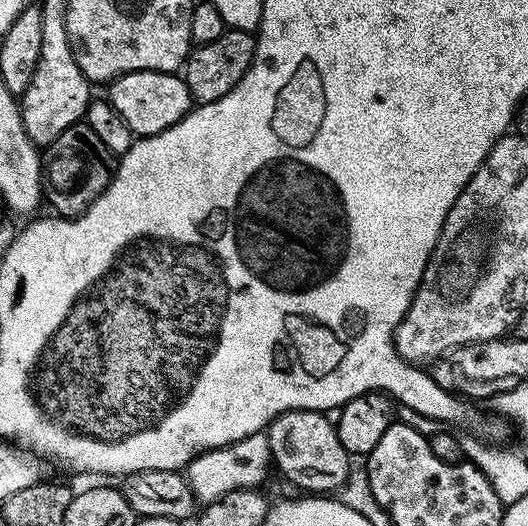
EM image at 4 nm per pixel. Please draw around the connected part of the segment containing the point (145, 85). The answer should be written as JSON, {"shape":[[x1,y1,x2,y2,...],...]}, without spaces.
{"shape":[[171,71,126,73,122,77,113,79,107,91,107,100,136,137,157,135,170,129,194,107,193,97,183,78]]}

